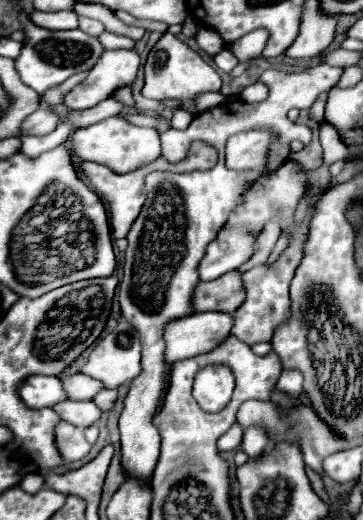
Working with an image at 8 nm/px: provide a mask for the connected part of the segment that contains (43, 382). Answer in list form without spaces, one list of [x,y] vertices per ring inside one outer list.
[[[44,375],[28,377],[20,385],[20,397],[30,409],[54,407],[56,403],[68,399],[62,381],[58,377],[44,377]]]

